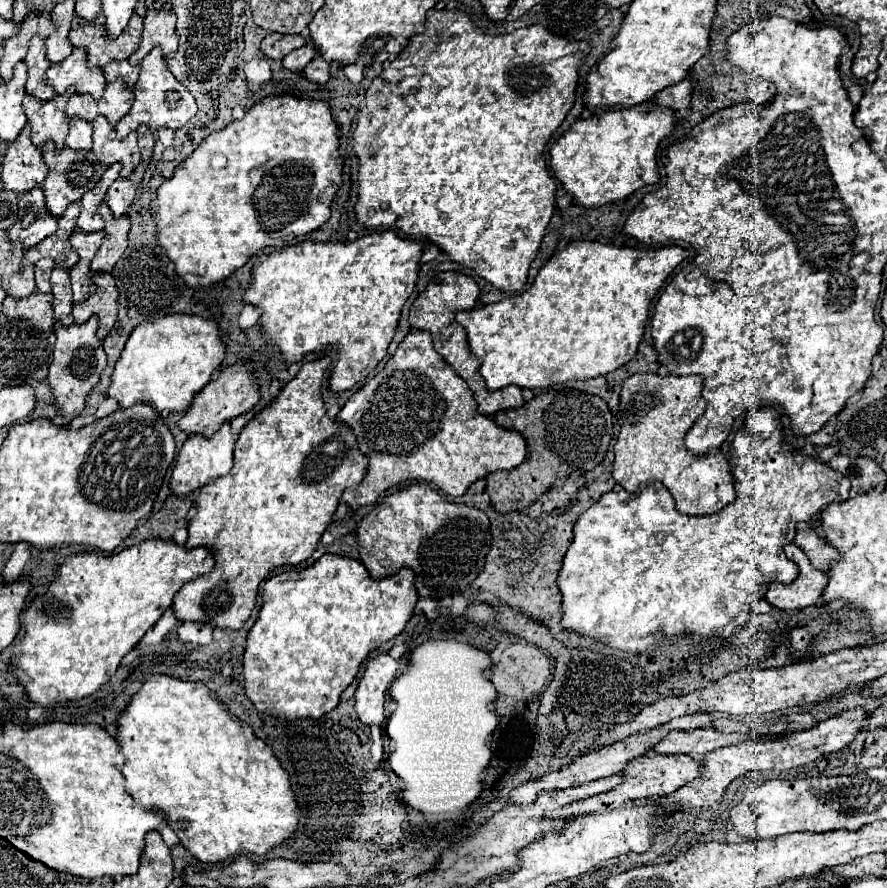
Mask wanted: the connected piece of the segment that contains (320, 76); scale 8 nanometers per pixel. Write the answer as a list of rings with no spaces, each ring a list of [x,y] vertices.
[[[316,56],[316,58],[304,68],[304,76],[306,76],[310,82],[322,86],[322,84],[328,82],[328,70],[330,70],[330,64],[328,64],[324,58]]]

